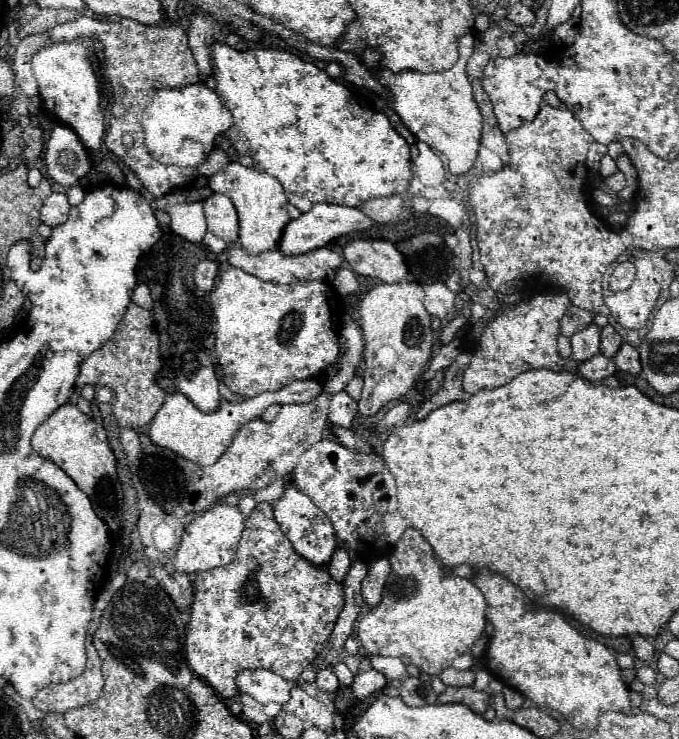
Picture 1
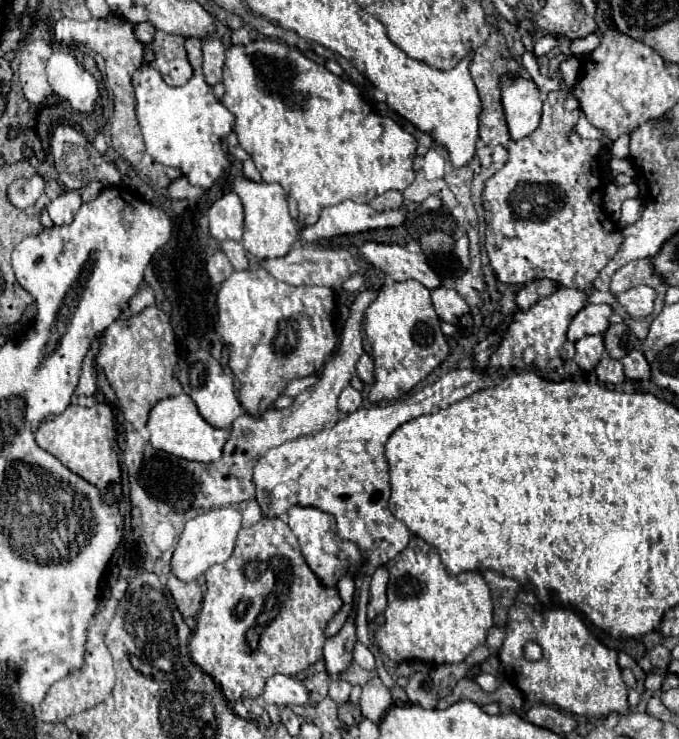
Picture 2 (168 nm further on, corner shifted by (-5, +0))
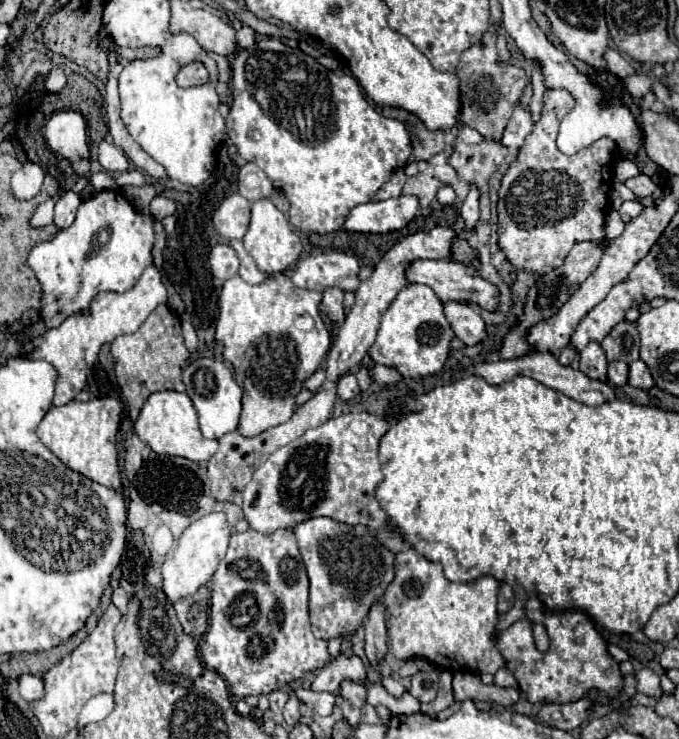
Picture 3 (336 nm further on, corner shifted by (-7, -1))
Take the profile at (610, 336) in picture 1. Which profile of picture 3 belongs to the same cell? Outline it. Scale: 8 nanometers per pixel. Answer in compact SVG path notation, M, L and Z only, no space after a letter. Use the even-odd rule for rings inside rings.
M619 322L611 334L601 342L607 360L623 360L631 364L639 358L639 332L631 322Z

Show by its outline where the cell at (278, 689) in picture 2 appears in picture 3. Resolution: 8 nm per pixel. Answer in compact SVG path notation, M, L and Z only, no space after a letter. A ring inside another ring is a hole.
M297 688L293 694L299 698L299 702L307 704L313 710L313 714L319 714L319 716L329 716L335 706L335 696L329 692L315 692L311 688Z

